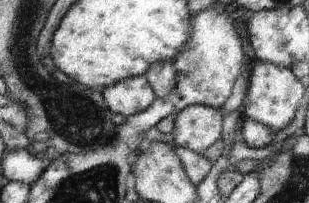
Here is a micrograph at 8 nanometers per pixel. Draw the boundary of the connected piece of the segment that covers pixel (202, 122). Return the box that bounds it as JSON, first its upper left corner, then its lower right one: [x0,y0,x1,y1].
[170,105,221,153]

